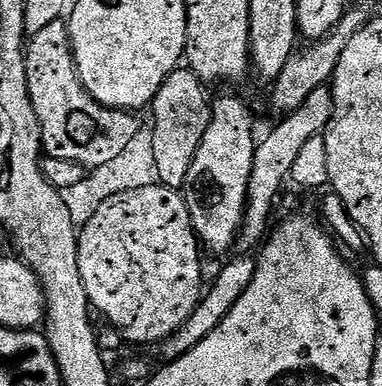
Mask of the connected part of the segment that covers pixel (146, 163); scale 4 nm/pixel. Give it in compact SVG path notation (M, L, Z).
M142 125L135 133L133 140L129 142L125 150L115 159L110 159L109 163L87 172L82 180L76 181L70 187L60 190L62 201L67 210L70 211L70 217L78 227L83 227L86 222L94 217L98 207L106 199L112 198L122 191L138 190L139 187L148 187L159 184L158 167L154 160L154 139L149 126Z

